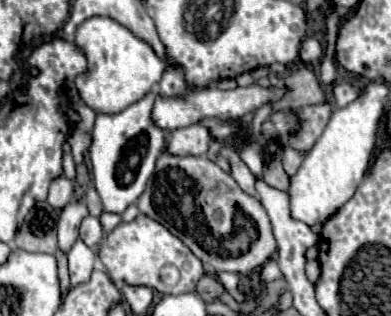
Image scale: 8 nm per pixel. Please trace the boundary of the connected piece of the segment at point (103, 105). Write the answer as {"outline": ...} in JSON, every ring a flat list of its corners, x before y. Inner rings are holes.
{"outline":[[91,17,83,21,75,31,73,43,87,57,87,73,77,75,73,85,77,87,81,101,97,113,121,113,155,89,165,69,165,63,145,41,109,17]]}

